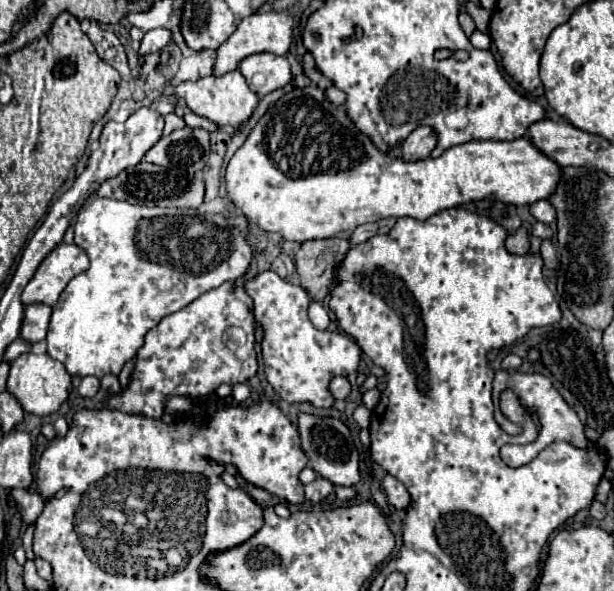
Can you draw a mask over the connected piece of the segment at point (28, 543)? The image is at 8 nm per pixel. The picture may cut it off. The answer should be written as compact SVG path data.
M34 524L29 525L23 534L22 546L25 550L27 559L30 559L30 560L36 559L35 554L33 552L33 548L32 548L34 530L35 530L35 525Z

